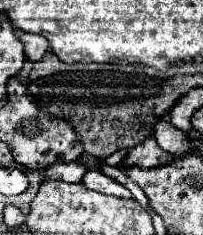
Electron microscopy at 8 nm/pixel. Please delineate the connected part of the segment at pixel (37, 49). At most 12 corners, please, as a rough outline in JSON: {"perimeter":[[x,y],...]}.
{"perimeter":[[21,33],[25,55],[39,61],[49,49],[49,41],[43,35]]}

